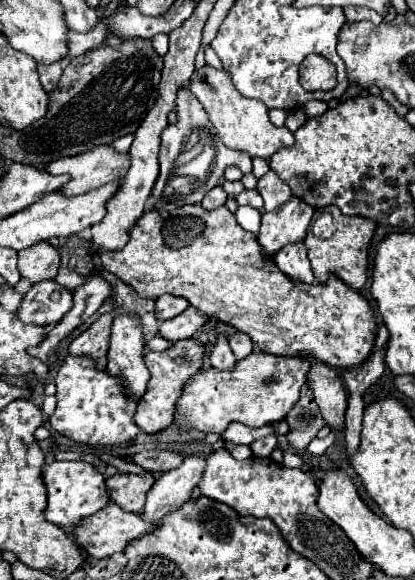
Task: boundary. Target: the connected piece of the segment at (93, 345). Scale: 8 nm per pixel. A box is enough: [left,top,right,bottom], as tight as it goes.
[68,312,110,368]

